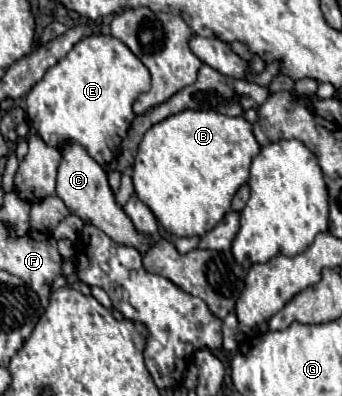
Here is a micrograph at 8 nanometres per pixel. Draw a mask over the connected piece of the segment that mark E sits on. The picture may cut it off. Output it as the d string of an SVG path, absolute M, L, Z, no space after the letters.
M93 34L77 42L71 48L71 52L65 58L61 58L51 70L47 70L47 74L29 90L29 94L25 96L27 116L37 134L49 146L61 148L67 142L77 142L87 150L87 154L97 164L107 168L115 160L115 152L121 146L123 138L127 136L127 130L135 118L133 102L137 94L147 92L149 86L151 86L149 70L121 40L105 34Z

